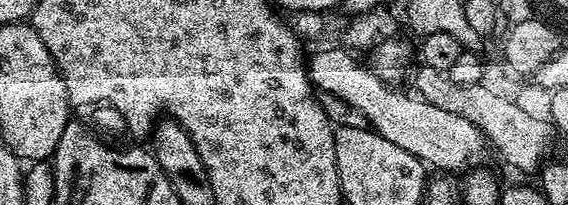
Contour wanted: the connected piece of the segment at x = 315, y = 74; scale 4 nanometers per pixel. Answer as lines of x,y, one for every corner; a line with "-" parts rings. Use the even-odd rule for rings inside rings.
338,49
319,50
315,55
310,55
307,75
316,91
332,93
353,109
360,110
368,117
373,129
385,136
385,140
397,144
397,148
405,148
405,152
417,156
428,167
436,166
436,171
467,172
482,163
479,161
483,153
489,150
489,142
477,124
469,124
465,116
457,116
457,112
445,112
445,108
437,108
437,104
429,104
414,93
406,94
399,90
403,88
398,85
382,82
370,65
363,63
362,66
355,62
354,53

